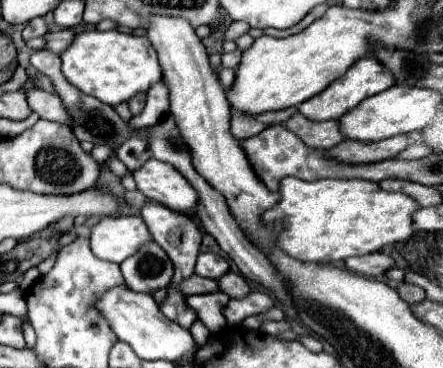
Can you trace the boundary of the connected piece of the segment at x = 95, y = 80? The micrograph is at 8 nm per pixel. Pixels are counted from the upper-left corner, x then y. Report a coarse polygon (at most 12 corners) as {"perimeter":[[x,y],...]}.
{"perimeter":[[84,30],[62,52],[78,90],[118,106],[162,80],[144,36]]}

